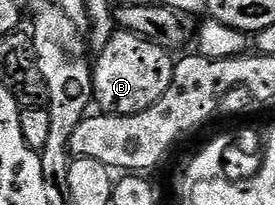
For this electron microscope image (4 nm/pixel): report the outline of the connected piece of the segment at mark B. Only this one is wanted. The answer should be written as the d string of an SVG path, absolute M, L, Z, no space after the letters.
M114 32L93 65L93 100L107 113L133 117L147 111L171 87L175 57L170 50L151 43L138 33Z

